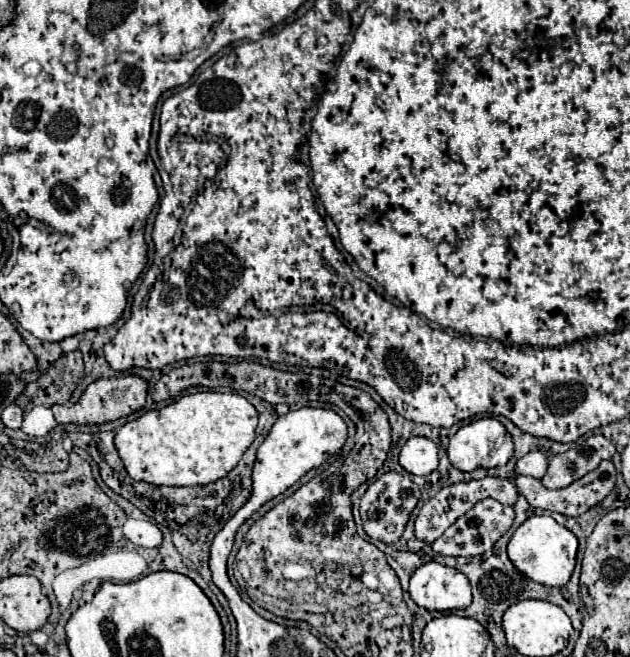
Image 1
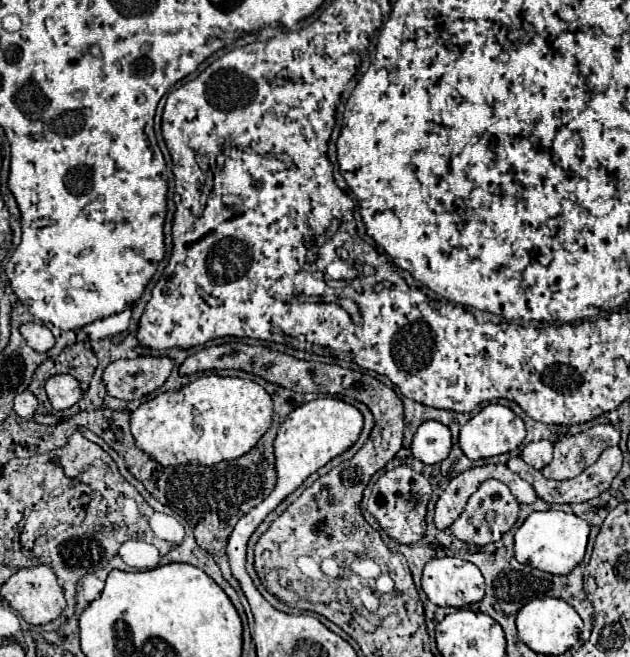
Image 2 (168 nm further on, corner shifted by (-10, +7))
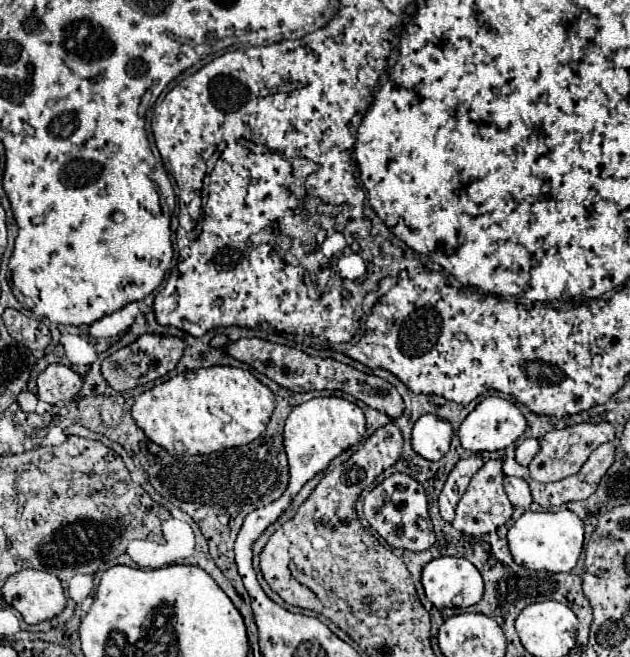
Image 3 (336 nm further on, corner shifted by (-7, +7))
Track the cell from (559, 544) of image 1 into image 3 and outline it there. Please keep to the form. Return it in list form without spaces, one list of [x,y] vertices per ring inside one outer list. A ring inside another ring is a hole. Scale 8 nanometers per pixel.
[[[568,508],[556,512],[532,512],[526,510],[508,530],[508,544],[512,558],[530,570],[548,572],[570,572],[584,544],[584,522]]]

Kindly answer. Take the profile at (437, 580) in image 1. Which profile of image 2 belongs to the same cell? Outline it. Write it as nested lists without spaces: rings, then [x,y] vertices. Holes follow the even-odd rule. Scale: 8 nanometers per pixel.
[[[435,558],[423,570],[423,592],[437,606],[463,608],[485,594],[485,580],[479,568],[461,558]]]

